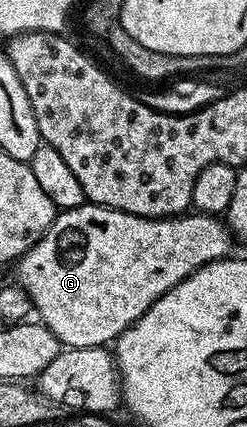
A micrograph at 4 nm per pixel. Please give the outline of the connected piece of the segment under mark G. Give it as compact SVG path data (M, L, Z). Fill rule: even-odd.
M89 201L55 214L52 225L17 260L16 283L27 291L37 318L63 348L106 347L113 344L164 293L187 279L196 269L231 254L230 228L221 218L201 213L149 219L132 213L101 207Z

